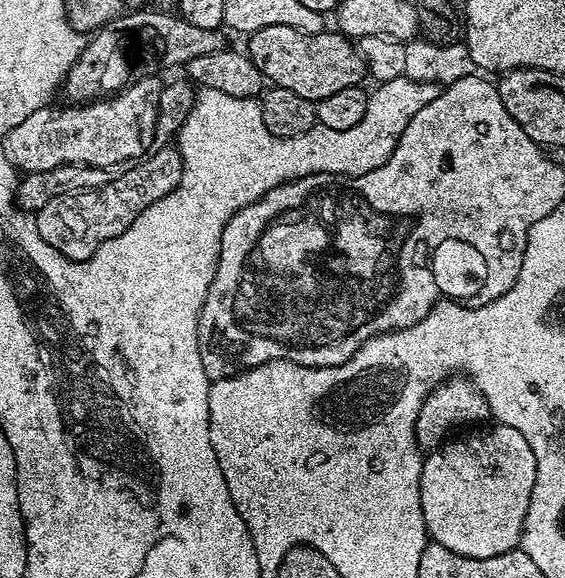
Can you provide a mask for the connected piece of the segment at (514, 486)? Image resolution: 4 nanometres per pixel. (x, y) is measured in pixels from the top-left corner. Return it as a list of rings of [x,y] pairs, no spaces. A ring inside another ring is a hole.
[[[500,423],[490,426],[489,433],[469,431],[466,437],[457,435],[446,440],[421,462],[421,506],[426,534],[452,553],[464,557],[503,555],[518,548],[525,529],[527,507],[531,503],[531,491],[535,487],[537,464],[531,443],[527,443],[527,439],[523,439],[515,427]]]

